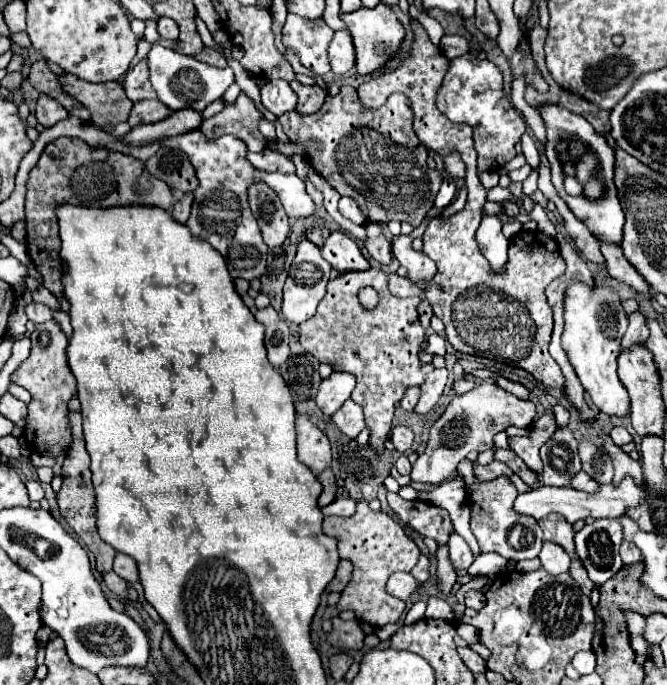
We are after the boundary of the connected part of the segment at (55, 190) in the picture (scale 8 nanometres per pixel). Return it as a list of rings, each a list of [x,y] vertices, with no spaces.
[[[58,138],[46,144],[38,164],[32,168],[26,184],[26,244],[32,262],[38,266],[44,286],[62,296],[62,258],[60,238],[54,208],[62,202],[82,206],[124,206],[124,204],[146,204],[170,210],[174,206],[174,194],[166,182],[146,174],[144,162],[134,156],[112,152],[106,148],[90,148],[80,138]]]

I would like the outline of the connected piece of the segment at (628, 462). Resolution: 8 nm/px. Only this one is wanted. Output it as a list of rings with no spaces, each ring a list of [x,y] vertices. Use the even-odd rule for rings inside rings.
[[[598,430],[598,434],[604,438],[604,448],[612,458],[612,466],[614,466],[614,480],[612,484],[620,482],[624,476],[632,476],[636,482],[642,482],[642,468],[636,460],[632,460],[628,454],[624,454],[612,440],[610,436],[606,436],[602,430]]]

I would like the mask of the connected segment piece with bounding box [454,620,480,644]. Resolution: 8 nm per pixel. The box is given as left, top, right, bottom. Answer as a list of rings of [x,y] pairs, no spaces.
[[[454,622],[456,624],[456,634],[460,636],[460,638],[464,638],[466,642],[470,640],[470,644],[476,644],[478,640],[480,640],[480,636],[478,636],[478,630],[474,628],[474,626],[470,626],[470,624],[464,624],[464,622]]]

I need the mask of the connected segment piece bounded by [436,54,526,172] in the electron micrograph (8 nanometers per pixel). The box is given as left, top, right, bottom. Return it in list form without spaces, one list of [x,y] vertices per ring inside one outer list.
[[[464,54],[450,60],[450,68],[436,94],[438,110],[452,122],[466,122],[474,128],[474,148],[478,152],[478,172],[488,172],[504,166],[516,156],[516,144],[526,132],[526,124],[516,108],[506,106],[510,98],[504,94],[502,74],[490,60],[478,60],[474,54]]]

